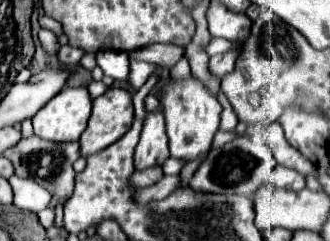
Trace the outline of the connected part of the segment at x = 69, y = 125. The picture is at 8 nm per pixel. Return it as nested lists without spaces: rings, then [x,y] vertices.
[[[66,87],[54,95],[36,115],[34,133],[48,141],[78,141],[88,125],[92,97],[86,87]]]

